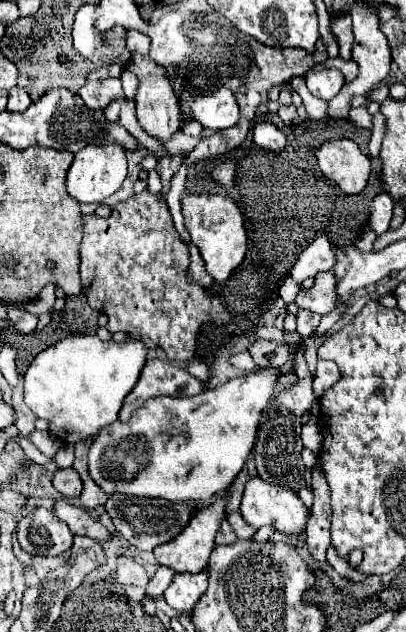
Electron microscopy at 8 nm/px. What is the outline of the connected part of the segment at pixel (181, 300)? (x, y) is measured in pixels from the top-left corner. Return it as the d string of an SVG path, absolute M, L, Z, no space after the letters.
M148 188L132 196L128 200L118 202L112 208L110 218L98 218L94 214L84 216L84 238L80 244L80 274L82 274L82 286L84 294L88 298L88 304L108 316L108 330L110 332L128 332L134 338L152 340L156 346L160 346L166 356L174 362L182 362L194 356L196 350L196 336L202 326L214 324L222 326L230 320L228 310L222 306L220 298L216 294L210 294L206 288L200 288L200 284L194 284L188 278L188 266L190 266L190 254L186 244L182 244L174 224L172 214L162 200L162 194L152 194Z

